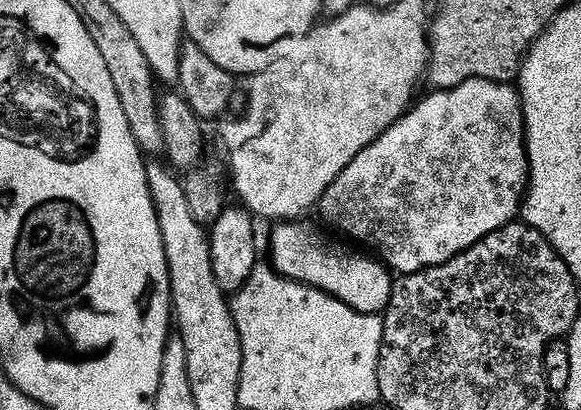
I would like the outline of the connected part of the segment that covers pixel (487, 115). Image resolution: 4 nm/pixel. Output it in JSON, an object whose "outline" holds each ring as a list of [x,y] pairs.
{"outline":[[[473,79],[452,89],[431,91],[431,94],[421,101],[408,109],[407,114],[396,125],[385,131],[385,135],[381,135],[369,147],[365,147],[365,151],[361,151],[361,155],[357,155],[357,159],[353,159],[353,163],[349,163],[349,167],[341,171],[341,175],[337,175],[337,179],[327,188],[317,206],[317,213],[320,213],[333,228],[340,229],[345,236],[352,237],[363,245],[372,245],[383,264],[399,275],[419,273],[422,269],[428,269],[430,265],[443,265],[458,253],[464,253],[466,249],[485,239],[485,235],[512,224],[520,216],[527,183],[531,179],[531,168],[527,162],[527,142],[523,132],[523,98],[519,96],[518,88],[514,84]]]}

